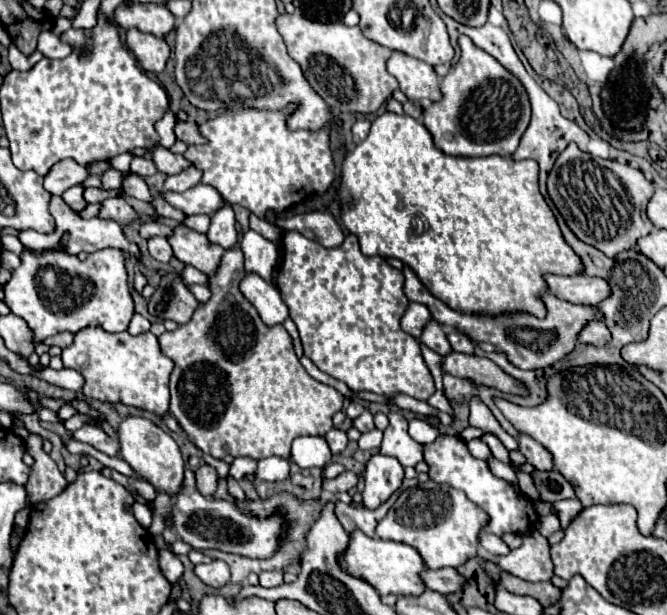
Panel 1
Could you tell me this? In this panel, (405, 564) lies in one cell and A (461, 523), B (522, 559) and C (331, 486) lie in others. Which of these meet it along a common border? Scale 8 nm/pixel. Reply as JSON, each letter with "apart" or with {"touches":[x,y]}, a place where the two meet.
{"A":{"touches":[407,545]},"B":"apart","C":"apart"}

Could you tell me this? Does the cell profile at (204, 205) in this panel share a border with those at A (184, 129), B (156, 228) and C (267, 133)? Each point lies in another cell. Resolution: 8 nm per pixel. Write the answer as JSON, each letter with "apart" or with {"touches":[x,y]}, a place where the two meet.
{"A":"apart","B":"apart","C":{"touches":[215,189]}}

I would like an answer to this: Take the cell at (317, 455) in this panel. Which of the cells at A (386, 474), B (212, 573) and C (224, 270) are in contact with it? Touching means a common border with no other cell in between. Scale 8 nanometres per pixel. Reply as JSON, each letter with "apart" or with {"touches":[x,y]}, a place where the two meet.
{"A":"apart","B":"apart","C":{"touches":[301,436]}}

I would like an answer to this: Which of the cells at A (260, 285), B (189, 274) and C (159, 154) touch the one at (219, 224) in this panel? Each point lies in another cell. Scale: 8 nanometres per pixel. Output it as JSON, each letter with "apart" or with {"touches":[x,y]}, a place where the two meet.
{"A":"apart","B":"apart","C":"apart"}

